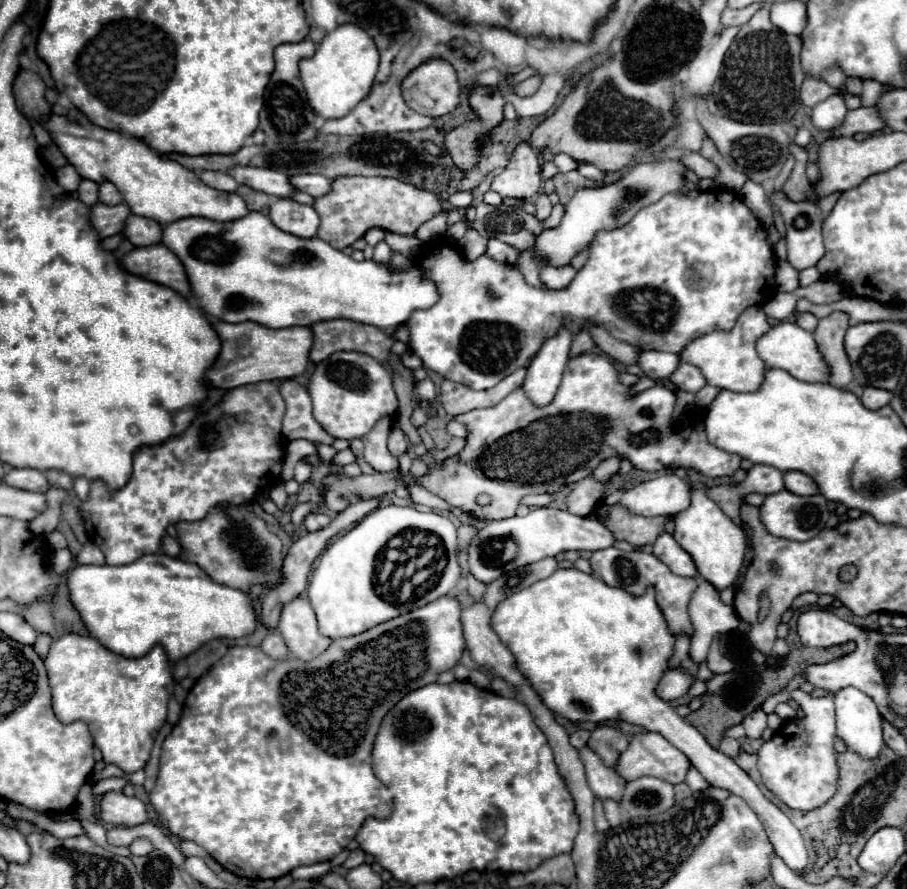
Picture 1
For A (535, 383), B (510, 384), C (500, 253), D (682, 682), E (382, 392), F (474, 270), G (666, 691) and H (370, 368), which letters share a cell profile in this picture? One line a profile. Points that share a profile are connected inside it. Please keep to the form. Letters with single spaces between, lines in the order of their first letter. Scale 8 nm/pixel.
A
B
C
D G
E H
F

